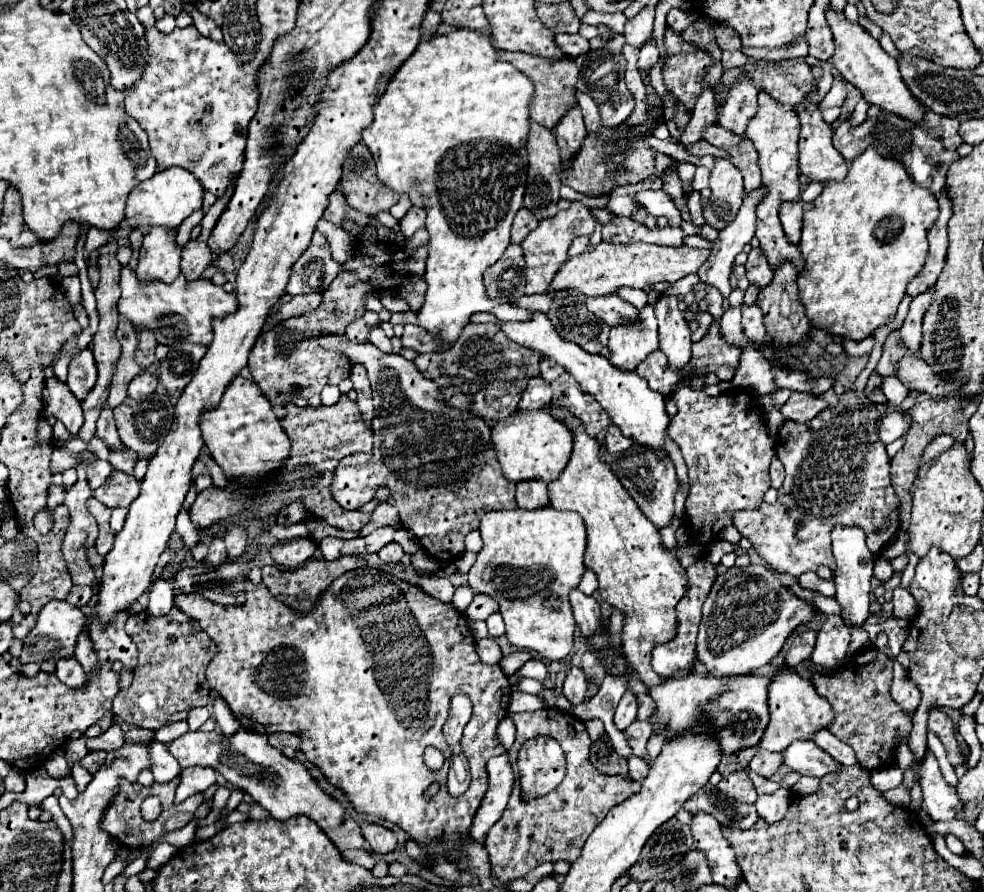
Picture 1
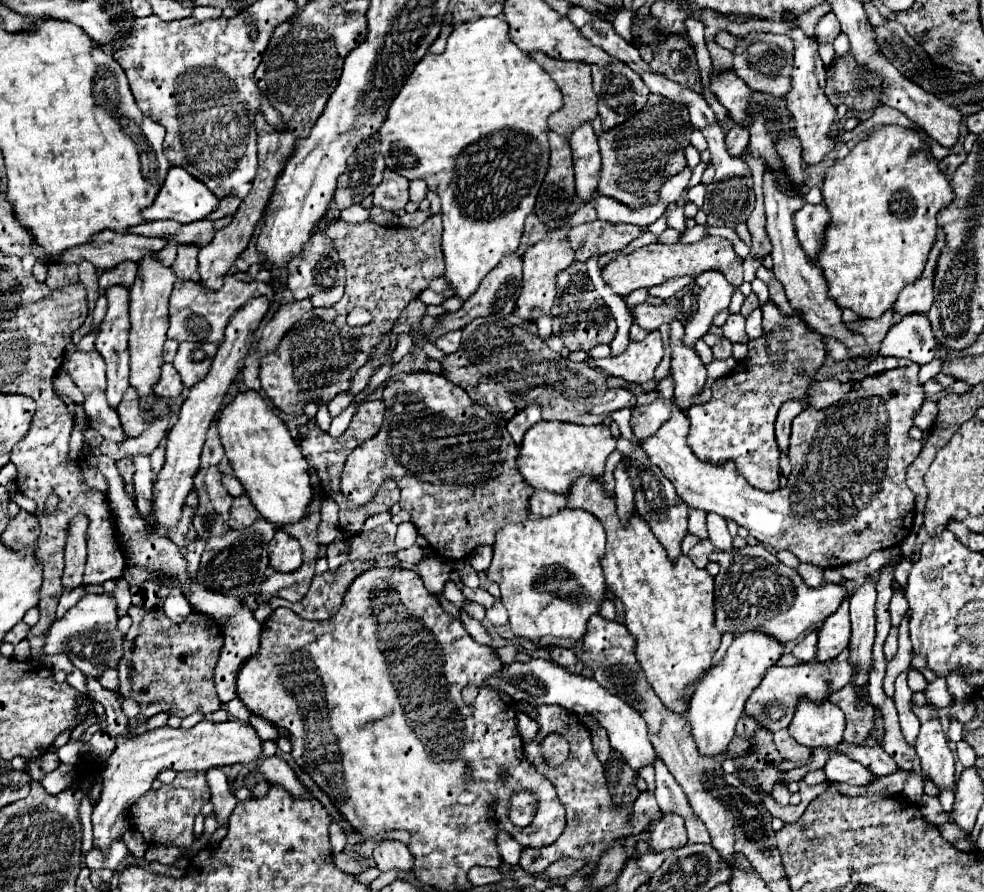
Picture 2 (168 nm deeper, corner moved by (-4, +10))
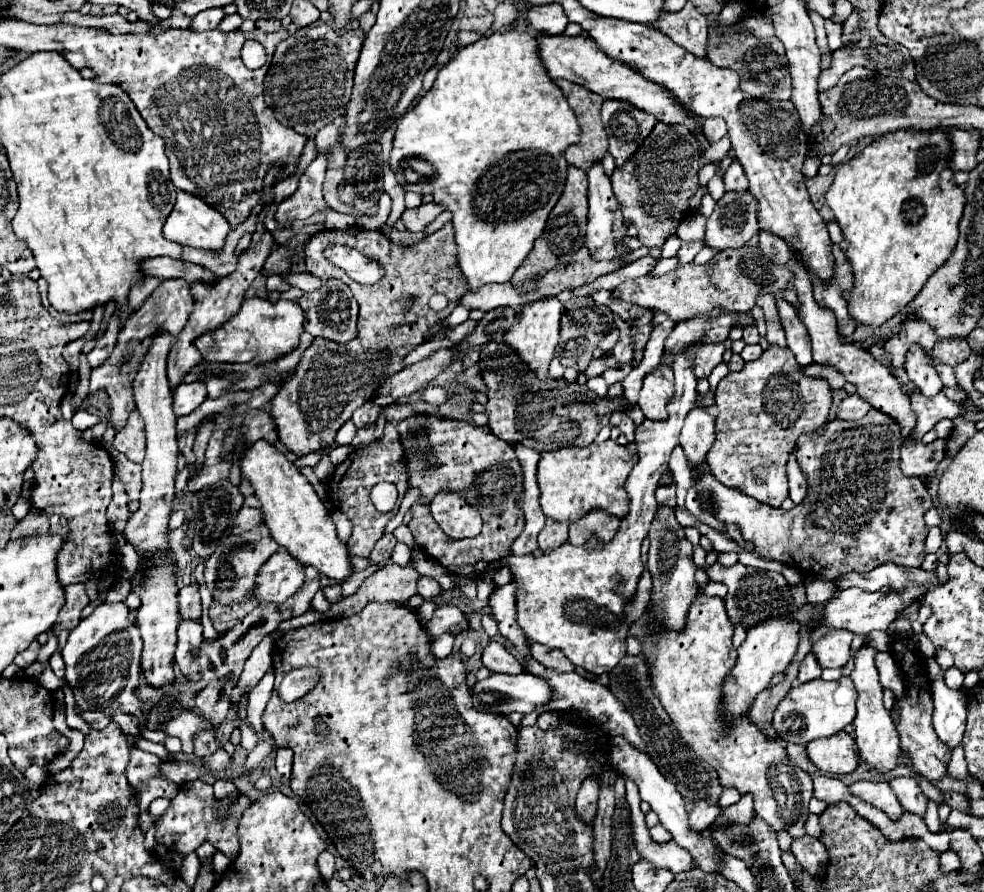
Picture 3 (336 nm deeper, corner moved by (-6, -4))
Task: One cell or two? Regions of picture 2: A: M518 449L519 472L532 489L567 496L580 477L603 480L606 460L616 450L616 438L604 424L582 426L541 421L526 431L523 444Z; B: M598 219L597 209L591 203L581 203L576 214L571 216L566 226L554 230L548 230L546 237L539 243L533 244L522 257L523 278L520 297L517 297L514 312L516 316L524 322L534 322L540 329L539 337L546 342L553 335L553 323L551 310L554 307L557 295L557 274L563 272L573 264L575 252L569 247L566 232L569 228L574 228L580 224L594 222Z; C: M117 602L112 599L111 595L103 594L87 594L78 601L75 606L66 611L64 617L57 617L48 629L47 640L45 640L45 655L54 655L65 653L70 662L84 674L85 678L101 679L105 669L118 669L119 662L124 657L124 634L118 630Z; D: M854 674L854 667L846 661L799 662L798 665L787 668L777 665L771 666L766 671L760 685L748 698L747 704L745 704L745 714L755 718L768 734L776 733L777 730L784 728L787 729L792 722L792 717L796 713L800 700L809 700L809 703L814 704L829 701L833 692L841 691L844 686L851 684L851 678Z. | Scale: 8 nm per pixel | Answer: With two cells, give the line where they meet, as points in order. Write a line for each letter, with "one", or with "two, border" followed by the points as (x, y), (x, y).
A: one
B: two, border (550, 315), (536, 308), (531, 313), (536, 322)
C: one
D: one

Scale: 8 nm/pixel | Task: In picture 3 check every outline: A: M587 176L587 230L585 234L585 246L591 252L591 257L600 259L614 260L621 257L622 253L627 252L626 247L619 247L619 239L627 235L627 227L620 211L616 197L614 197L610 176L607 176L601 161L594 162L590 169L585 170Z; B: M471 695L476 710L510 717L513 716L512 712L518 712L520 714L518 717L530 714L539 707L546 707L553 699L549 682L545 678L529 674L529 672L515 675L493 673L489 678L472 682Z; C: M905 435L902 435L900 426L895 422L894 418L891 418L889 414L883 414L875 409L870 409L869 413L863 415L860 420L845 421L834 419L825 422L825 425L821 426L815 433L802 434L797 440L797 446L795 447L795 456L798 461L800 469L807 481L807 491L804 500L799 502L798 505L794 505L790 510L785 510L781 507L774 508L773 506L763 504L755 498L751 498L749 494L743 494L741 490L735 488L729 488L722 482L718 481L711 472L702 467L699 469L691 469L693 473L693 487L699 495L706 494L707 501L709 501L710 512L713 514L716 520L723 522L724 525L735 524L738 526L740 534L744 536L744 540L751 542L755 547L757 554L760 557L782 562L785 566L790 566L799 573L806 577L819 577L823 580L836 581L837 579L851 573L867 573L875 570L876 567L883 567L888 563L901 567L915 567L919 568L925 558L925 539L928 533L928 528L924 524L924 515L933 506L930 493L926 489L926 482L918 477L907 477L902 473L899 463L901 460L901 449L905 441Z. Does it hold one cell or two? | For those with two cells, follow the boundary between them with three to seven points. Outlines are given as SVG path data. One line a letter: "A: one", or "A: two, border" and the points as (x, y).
A: one
B: one
C: one

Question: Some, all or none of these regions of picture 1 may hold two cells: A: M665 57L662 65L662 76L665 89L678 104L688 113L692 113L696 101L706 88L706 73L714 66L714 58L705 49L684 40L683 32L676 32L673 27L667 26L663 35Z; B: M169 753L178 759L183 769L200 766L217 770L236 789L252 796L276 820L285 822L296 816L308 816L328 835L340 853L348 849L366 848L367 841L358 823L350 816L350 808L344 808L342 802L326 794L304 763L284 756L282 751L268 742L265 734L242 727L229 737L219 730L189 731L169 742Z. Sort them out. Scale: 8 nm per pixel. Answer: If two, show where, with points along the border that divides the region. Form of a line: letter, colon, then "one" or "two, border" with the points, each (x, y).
A: one
B: one

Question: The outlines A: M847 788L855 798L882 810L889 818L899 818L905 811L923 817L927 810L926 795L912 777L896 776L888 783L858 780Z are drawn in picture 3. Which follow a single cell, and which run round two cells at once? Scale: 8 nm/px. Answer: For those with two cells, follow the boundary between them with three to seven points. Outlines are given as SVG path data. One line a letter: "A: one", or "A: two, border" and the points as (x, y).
A: two, border (888, 783), (897, 797), (904, 811)

